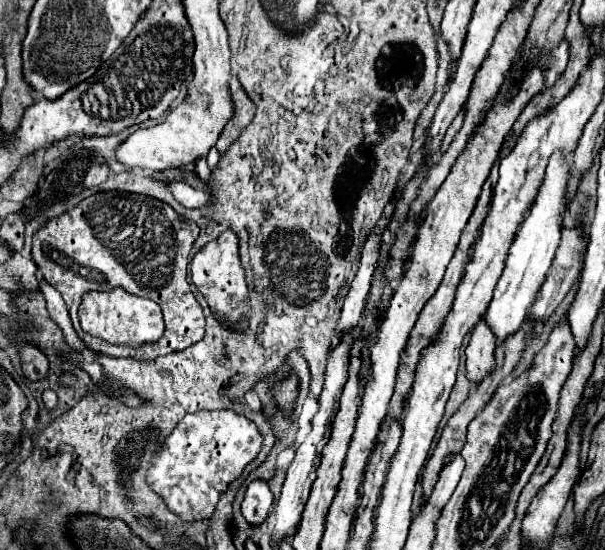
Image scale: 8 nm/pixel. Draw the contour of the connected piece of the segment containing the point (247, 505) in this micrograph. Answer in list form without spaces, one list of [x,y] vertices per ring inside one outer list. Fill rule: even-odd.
[[[261,479],[251,481],[245,493],[245,499],[241,503],[241,513],[247,519],[251,527],[259,527],[271,513],[273,507],[273,493],[269,485]]]

